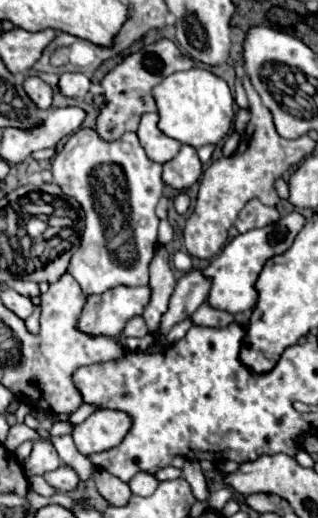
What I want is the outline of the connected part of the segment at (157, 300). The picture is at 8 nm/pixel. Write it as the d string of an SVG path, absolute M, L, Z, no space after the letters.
M158 245L154 251L154 257L150 261L150 291L152 291L152 295L150 295L150 303L146 305L146 309L142 313L150 333L154 333L158 329L160 317L168 307L174 285L176 285L176 279L170 269L170 255L164 245Z

